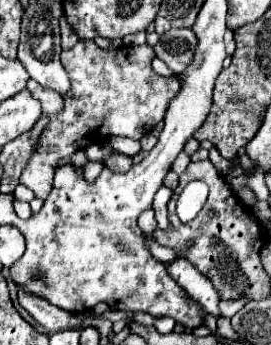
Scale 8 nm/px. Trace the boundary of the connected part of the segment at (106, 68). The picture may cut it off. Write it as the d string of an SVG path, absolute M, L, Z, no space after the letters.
M79 41L75 47L65 49L61 53L61 63L63 63L63 67L65 67L65 71L69 73L69 79L71 79L71 91L65 95L65 109L59 115L51 117L51 121L49 121L47 129L43 131L41 141L39 141L29 165L21 173L21 183L25 187L29 187L35 193L37 199L47 199L59 161L63 157L75 153L77 147L83 149L91 143L100 145L101 139L106 140L109 135L141 139L159 121L163 121L165 109L169 107L169 101L177 95L179 83L171 77L161 77L151 69L151 57L153 55L155 55L153 47L149 47L147 43L141 45L141 47L123 45L117 51L103 51L93 41Z

